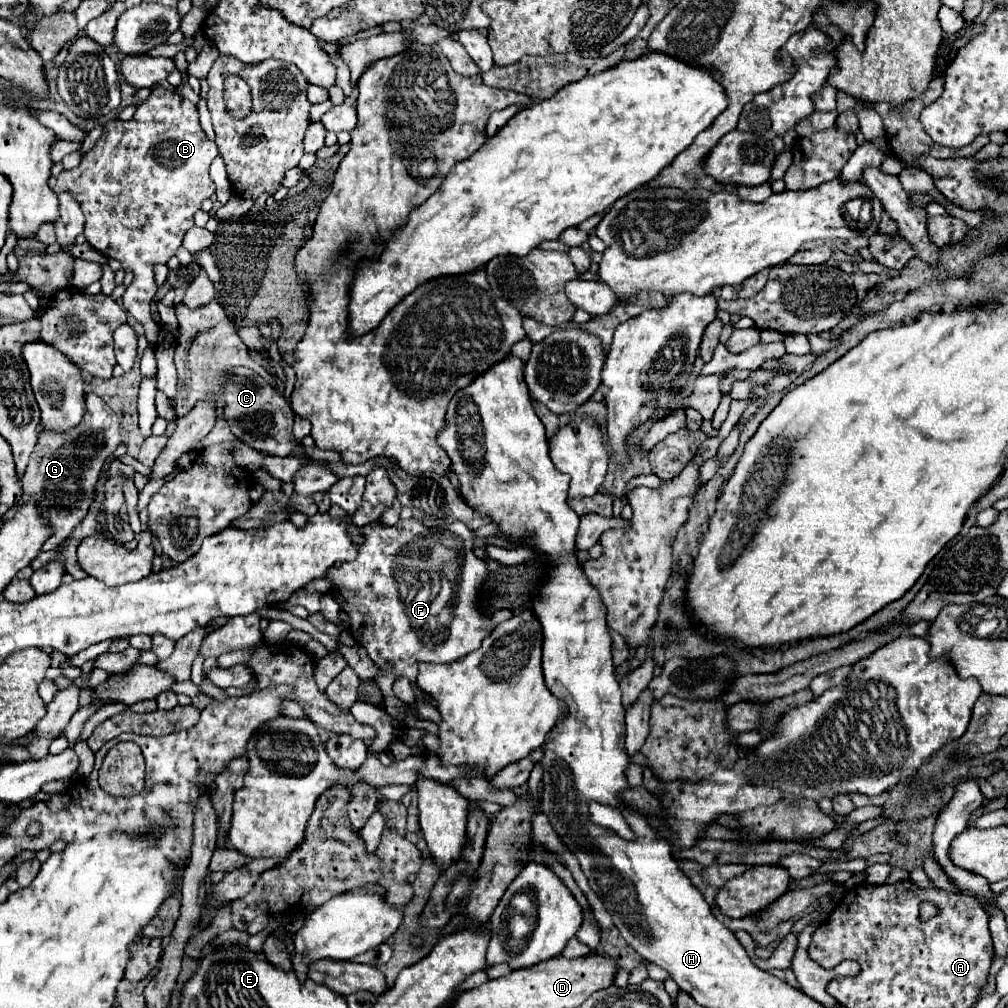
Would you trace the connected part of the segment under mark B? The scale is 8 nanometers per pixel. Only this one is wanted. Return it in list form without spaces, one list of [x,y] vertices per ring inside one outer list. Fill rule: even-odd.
[[[164,86],[152,90],[148,100],[136,108],[132,120],[110,120],[106,126],[108,128],[80,166],[76,170],[62,170],[62,174],[50,178],[48,184],[54,192],[70,190],[74,194],[86,216],[86,240],[106,258],[118,260],[122,270],[132,272],[134,278],[122,296],[122,304],[124,310],[144,326],[148,342],[156,344],[160,326],[150,316],[150,304],[158,286],[152,266],[166,264],[176,254],[186,230],[194,226],[194,214],[200,210],[202,202],[214,194],[214,182],[208,176],[208,168],[218,156],[218,148],[204,136],[194,104]]]

